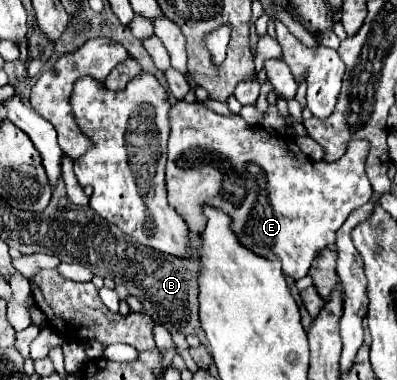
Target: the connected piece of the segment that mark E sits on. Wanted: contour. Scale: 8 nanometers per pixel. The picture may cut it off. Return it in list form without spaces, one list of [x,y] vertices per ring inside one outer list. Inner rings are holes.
[[[177,102],[171,108],[169,158],[165,172],[167,200],[193,234],[201,234],[205,228],[205,204],[223,210],[231,218],[233,234],[245,248],[263,258],[279,258],[283,274],[299,280],[309,272],[317,252],[335,244],[335,234],[347,216],[371,198],[371,184],[365,174],[367,154],[367,140],[349,140],[347,152],[337,162],[315,162],[289,148],[289,142],[281,136],[269,134],[259,124],[247,124],[241,116],[227,118],[199,102]]]

